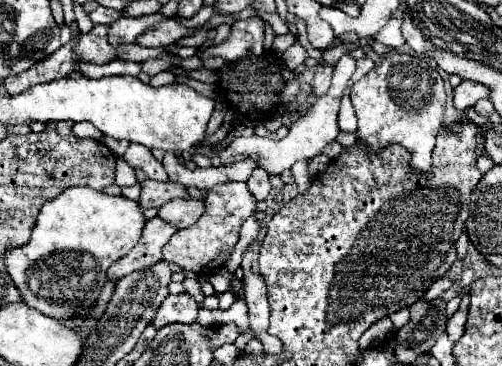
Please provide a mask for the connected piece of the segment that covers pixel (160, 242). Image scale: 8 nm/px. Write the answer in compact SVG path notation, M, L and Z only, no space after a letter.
M154 217L154 219L146 221L140 243L136 247L132 247L132 251L128 255L118 259L114 263L114 267L108 269L108 277L122 279L132 271L152 267L156 261L162 259L162 247L170 241L170 237L176 231L178 231L178 227L174 227L172 223L166 223L160 217Z

